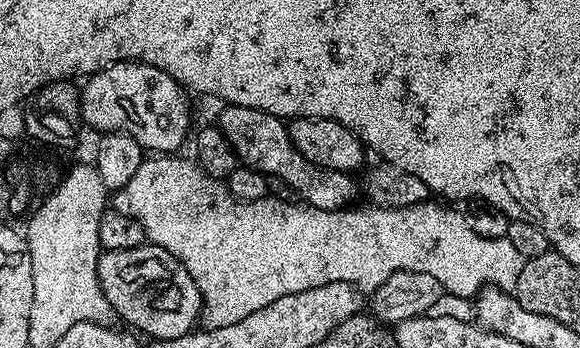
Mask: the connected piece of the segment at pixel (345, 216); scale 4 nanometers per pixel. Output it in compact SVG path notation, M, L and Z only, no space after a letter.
M181 156L146 157L139 164L135 176L131 176L131 180L127 180L127 184L123 184L123 188L119 188L112 195L111 206L112 209L123 212L123 216L131 216L131 220L135 220L143 228L146 239L152 245L171 252L171 256L175 256L175 260L179 260L179 264L183 264L183 268L187 268L191 280L195 280L195 288L199 288L201 293L200 321L208 329L227 328L227 324L235 324L239 320L244 320L246 316L251 316L251 312L259 312L259 308L267 308L267 304L279 300L279 296L291 296L295 292L307 292L307 288L319 288L323 284L346 282L356 290L371 292L375 288L379 288L379 284L383 284L383 280L387 280L389 276L395 276L395 272L427 272L427 276L435 276L435 280L439 280L444 293L463 296L470 300L476 299L486 286L497 286L500 290L512 292L515 284L519 284L519 272L523 272L523 264L526 258L519 256L519 251L511 245L511 240L506 237L484 238L479 236L479 232L474 232L467 224L464 213L460 209L452 210L449 207L452 205L442 204L437 200L426 200L407 208L383 208L372 204L364 204L365 206L357 204L344 210L324 210L304 204L292 206L291 203L284 202L281 198L273 198L274 196L266 196L250 202L239 202L229 193L228 185L224 181L206 174L196 161L189 159L188 162L185 158L177 157Z

